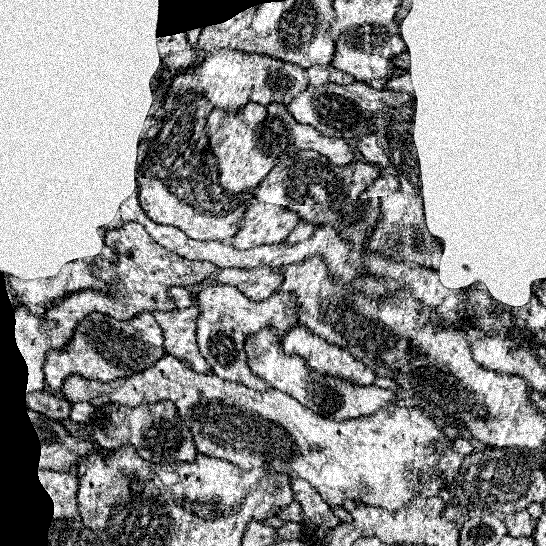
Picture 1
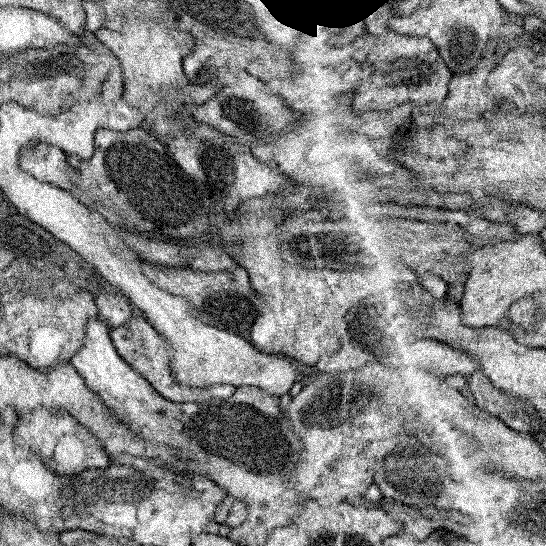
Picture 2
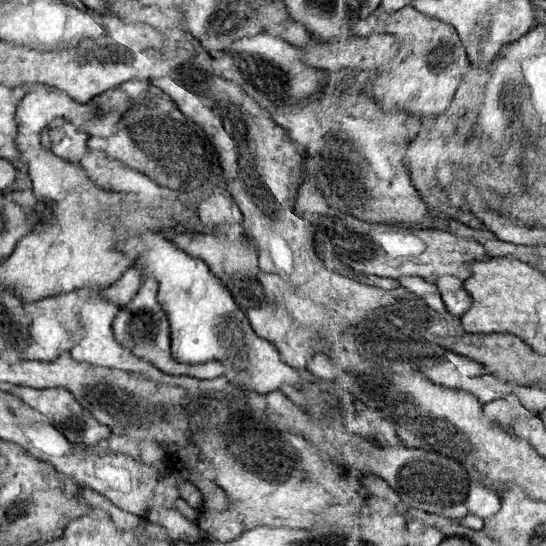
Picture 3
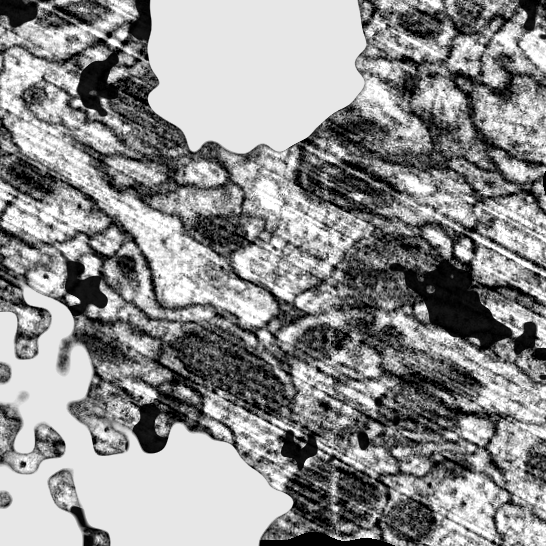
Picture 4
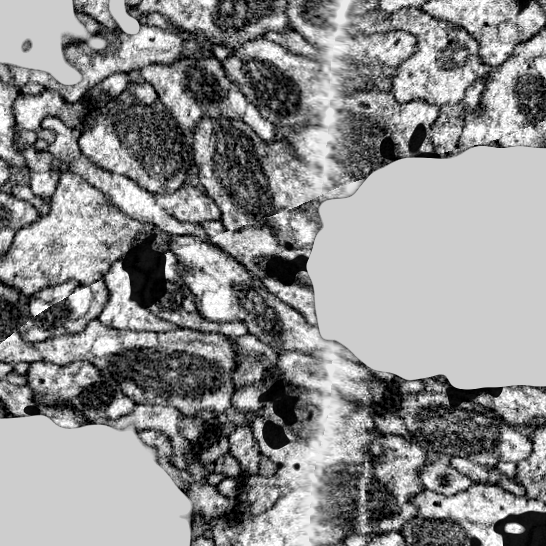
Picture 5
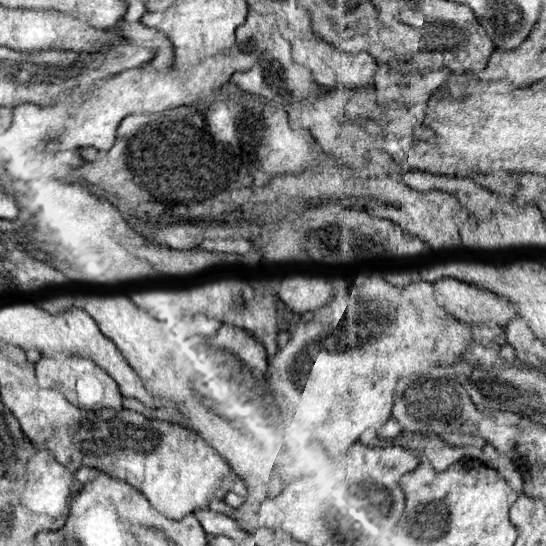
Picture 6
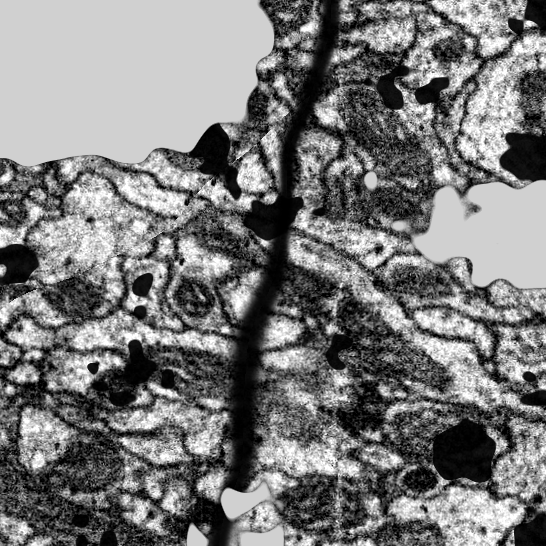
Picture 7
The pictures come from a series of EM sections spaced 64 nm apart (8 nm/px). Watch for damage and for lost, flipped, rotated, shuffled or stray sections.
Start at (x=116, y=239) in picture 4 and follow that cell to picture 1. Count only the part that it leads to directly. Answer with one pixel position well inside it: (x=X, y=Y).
(x=182, y=296)

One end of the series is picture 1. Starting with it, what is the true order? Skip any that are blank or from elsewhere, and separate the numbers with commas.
1, 7, 5, 3, 4, 2, 6

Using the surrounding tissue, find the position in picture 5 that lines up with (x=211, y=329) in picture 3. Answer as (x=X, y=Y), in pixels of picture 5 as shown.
(x=231, y=295)

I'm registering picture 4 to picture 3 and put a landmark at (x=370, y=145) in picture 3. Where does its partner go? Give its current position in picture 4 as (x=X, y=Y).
(x=376, y=94)

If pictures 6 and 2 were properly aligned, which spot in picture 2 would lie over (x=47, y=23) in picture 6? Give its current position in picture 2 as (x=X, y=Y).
(x=22, y=21)

